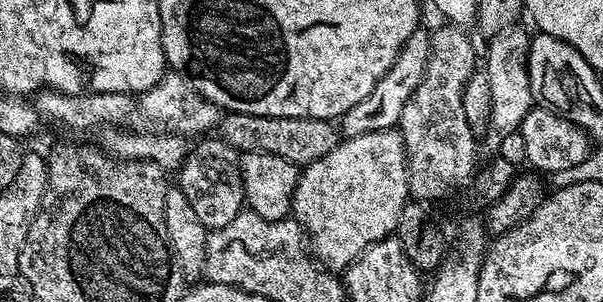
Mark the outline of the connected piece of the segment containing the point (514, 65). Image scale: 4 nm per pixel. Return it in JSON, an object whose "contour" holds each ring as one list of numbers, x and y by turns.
{"contour":[[514,26,492,37,483,52,483,71,491,82,491,118,483,144,491,150,499,148,502,136,518,131,523,118,534,107,533,91,529,85,530,39,530,33,525,33,521,26]]}

